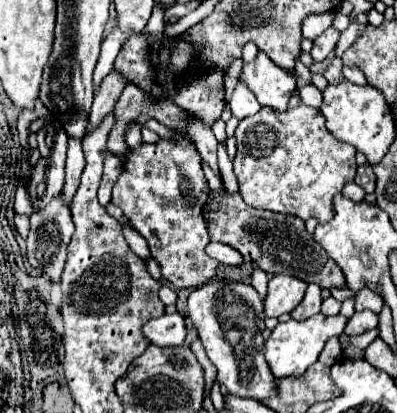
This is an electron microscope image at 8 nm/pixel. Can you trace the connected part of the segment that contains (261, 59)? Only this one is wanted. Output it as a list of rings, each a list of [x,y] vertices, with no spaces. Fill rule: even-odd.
[[[259,52],[253,62],[243,66],[243,74],[239,80],[253,90],[261,106],[269,106],[277,112],[287,110],[289,98],[295,94],[297,82],[295,74],[281,70],[263,52]]]

